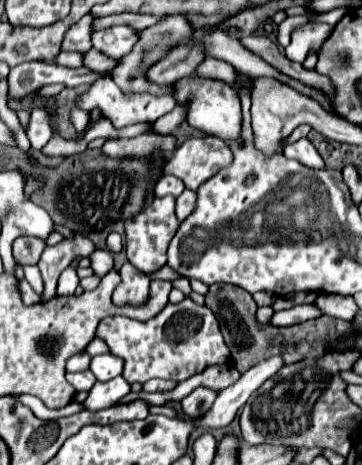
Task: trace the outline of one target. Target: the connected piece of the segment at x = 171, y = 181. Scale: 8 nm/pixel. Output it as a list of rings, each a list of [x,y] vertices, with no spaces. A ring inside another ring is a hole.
[[[163,175],[155,184],[154,194],[156,197],[180,196],[182,190],[184,190],[184,182],[180,182],[176,176]]]

